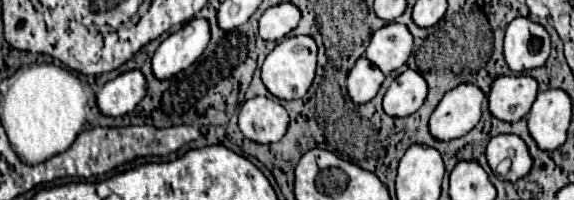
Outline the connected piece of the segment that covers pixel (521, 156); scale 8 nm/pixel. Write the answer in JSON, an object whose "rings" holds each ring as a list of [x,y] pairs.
{"rings":[[[500,134],[488,142],[486,160],[488,160],[492,170],[496,170],[498,162],[502,162],[506,158],[512,162],[512,166],[508,170],[510,182],[516,182],[518,178],[524,178],[530,172],[532,158],[530,158],[528,148],[526,148],[522,138],[518,138],[514,134]]]}

